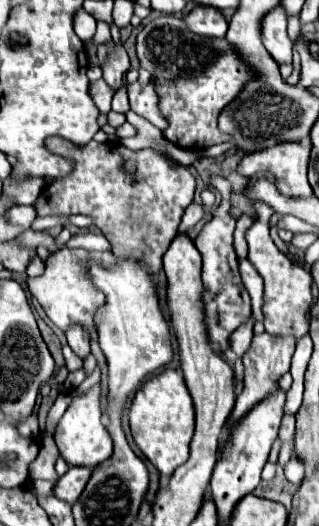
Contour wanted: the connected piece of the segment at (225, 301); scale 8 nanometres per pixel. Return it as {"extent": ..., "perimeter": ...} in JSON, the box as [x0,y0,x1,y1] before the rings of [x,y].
{"extent":[194,176,252,353],"perimeter":[[[213,176],[212,185],[219,190],[223,201],[216,207],[212,219],[204,225],[200,235],[194,239],[194,243],[202,255],[204,309],[208,313],[216,313],[216,325],[208,323],[208,335],[210,335],[212,343],[216,343],[224,353],[228,353],[230,351],[230,347],[228,347],[230,333],[250,317],[252,309],[250,309],[250,295],[248,295],[248,291],[240,279],[240,273],[238,273],[238,257],[233,246],[236,219],[229,213],[231,184],[220,176]]]}

